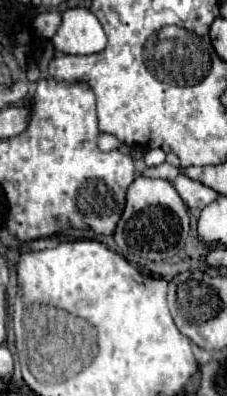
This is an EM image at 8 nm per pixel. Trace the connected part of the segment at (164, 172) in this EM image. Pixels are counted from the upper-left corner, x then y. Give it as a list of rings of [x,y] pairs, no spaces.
[[[163,163],[159,167],[147,167],[145,169],[145,175],[149,175],[149,177],[161,177],[161,179],[171,179],[171,181],[175,181],[177,175],[181,175],[181,173],[183,173],[181,169],[169,165],[169,163]]]

